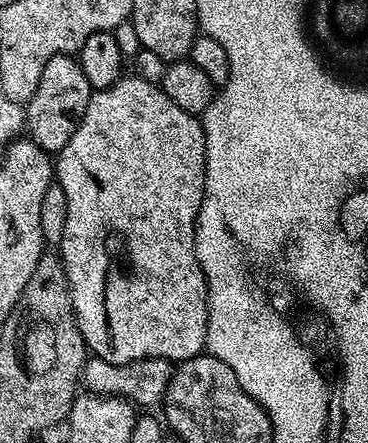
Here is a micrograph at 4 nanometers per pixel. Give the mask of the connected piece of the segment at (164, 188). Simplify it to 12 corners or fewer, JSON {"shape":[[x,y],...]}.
{"shape":[[94,91],[55,159],[77,328],[123,365],[206,350],[205,134]]}

